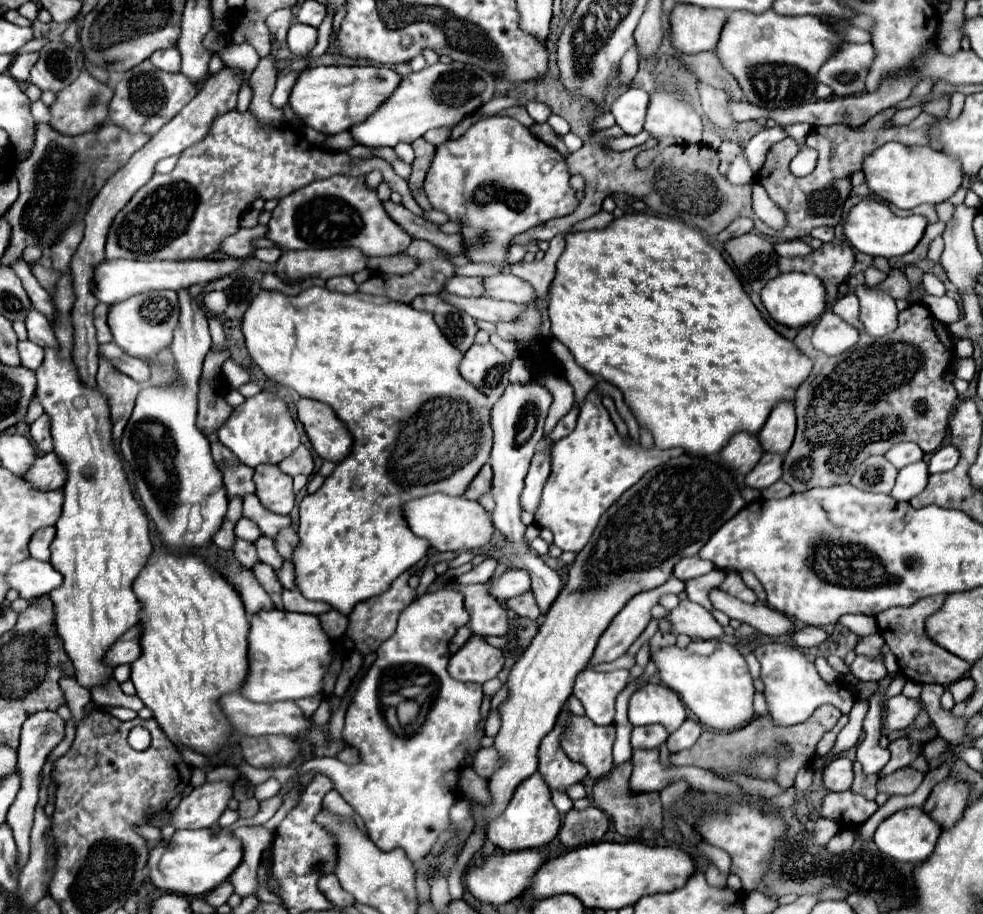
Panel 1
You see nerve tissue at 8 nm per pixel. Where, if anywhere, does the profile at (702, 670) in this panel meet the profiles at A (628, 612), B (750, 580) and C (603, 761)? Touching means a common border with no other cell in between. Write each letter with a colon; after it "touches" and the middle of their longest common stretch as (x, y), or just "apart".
A: apart
B: apart
C: apart

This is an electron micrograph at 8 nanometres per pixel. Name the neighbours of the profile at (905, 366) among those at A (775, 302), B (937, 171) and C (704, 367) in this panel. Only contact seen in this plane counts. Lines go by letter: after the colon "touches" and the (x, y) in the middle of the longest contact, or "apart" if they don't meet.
A: touches (806, 325)
B: apart
C: touches (810, 369)

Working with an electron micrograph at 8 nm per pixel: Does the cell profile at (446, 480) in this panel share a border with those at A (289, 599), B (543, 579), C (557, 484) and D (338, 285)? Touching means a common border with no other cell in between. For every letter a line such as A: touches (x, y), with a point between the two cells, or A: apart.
A: touches (314, 599)
B: touches (492, 431)
C: apart
D: touches (340, 292)

